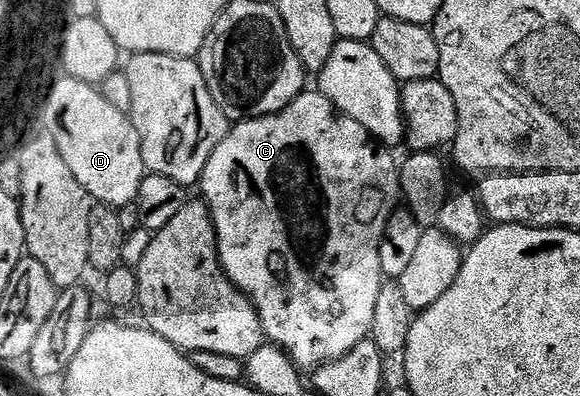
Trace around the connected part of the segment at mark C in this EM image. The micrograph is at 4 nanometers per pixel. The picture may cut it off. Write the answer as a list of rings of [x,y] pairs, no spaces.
[[[315,89],[304,90],[303,94],[298,95],[294,101],[288,105],[284,111],[278,111],[276,115],[266,115],[265,117],[257,117],[256,119],[244,119],[236,122],[230,128],[225,137],[225,141],[221,141],[221,145],[217,145],[217,149],[213,149],[213,157],[209,157],[209,161],[203,170],[203,177],[201,180],[201,188],[203,187],[203,195],[201,195],[202,202],[207,204],[208,209],[211,210],[211,220],[215,226],[215,235],[219,239],[219,263],[223,266],[223,272],[226,273],[228,279],[238,291],[242,291],[255,307],[255,312],[259,314],[259,320],[263,326],[263,334],[268,344],[275,344],[283,350],[289,358],[302,369],[304,372],[314,372],[316,367],[321,365],[329,365],[329,361],[337,361],[339,357],[345,357],[345,353],[349,353],[349,349],[357,349],[357,345],[361,345],[361,341],[369,338],[371,333],[371,326],[373,325],[373,312],[377,306],[377,293],[381,293],[385,276],[381,269],[381,241],[385,233],[385,225],[389,221],[391,214],[400,206],[401,203],[401,188],[399,185],[399,169],[400,164],[395,163],[395,159],[390,150],[384,149],[380,144],[376,143],[371,138],[371,134],[366,131],[361,125],[357,125],[357,121],[353,121],[348,115],[343,115],[335,106],[325,98],[322,93]]]

